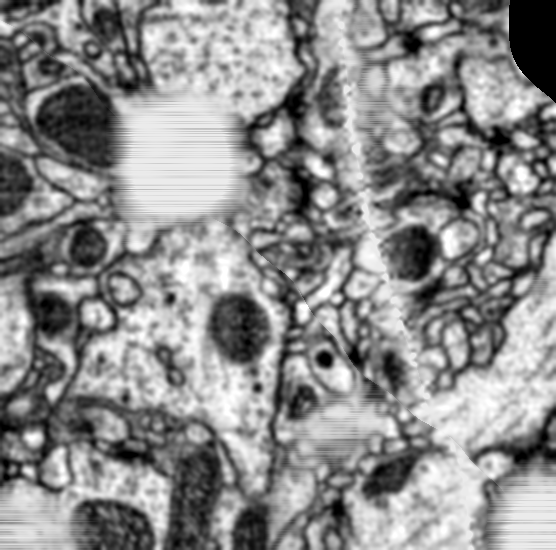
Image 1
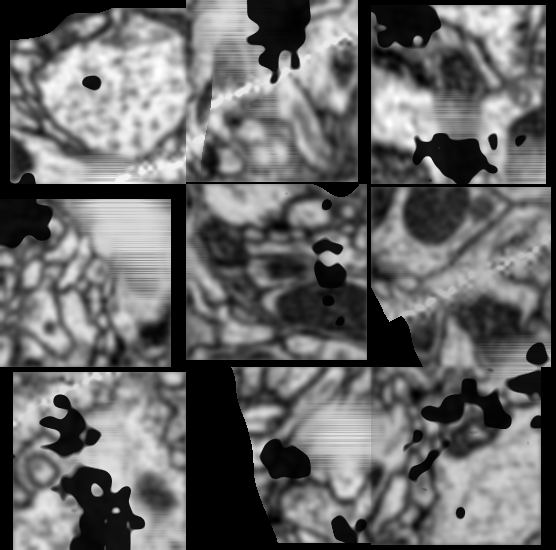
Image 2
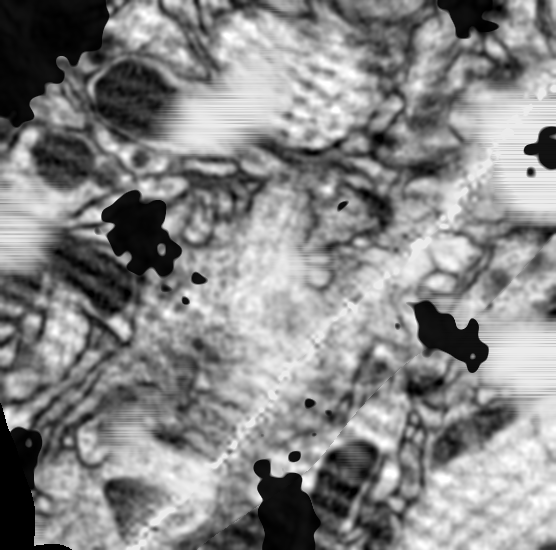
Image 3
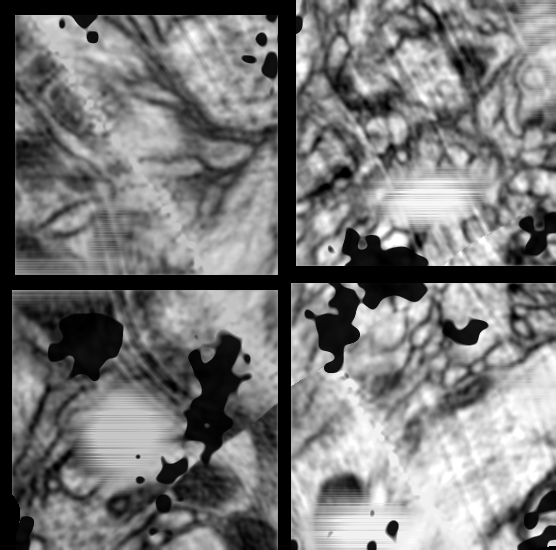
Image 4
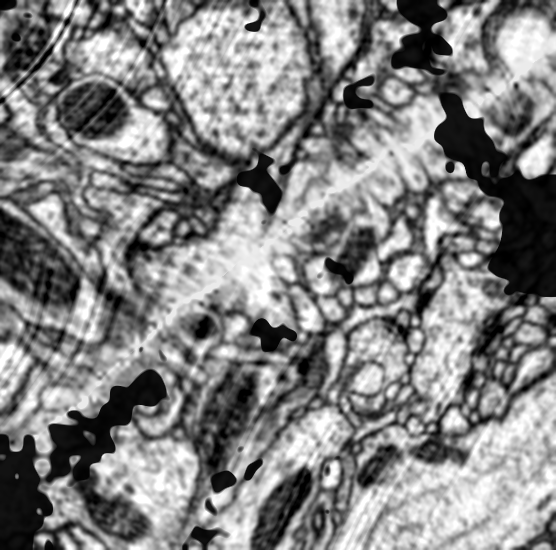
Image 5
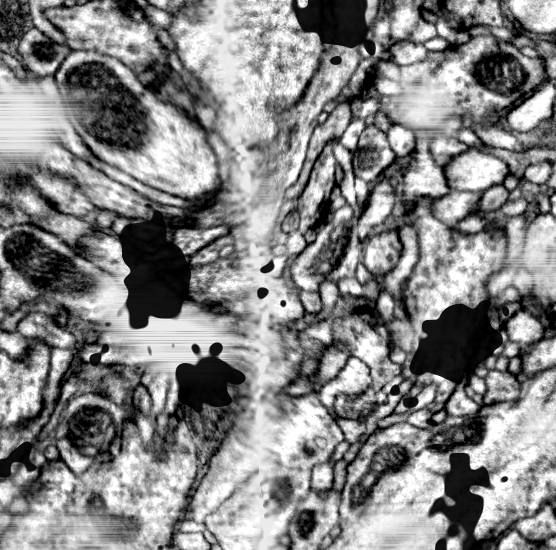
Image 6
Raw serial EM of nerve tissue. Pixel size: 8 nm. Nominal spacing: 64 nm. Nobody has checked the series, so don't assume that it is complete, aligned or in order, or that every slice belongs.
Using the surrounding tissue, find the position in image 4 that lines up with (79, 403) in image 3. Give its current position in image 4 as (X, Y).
(55, 445)

